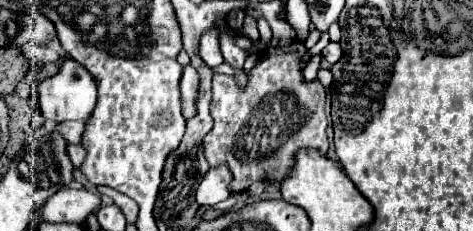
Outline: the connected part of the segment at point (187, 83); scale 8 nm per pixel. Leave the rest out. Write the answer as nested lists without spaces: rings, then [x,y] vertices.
[[[189,64],[183,70],[181,76],[181,108],[183,108],[183,118],[191,120],[197,112],[197,96],[199,96],[199,76],[195,68]]]

